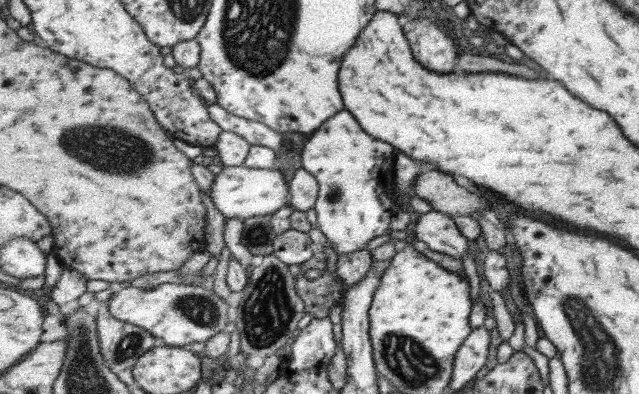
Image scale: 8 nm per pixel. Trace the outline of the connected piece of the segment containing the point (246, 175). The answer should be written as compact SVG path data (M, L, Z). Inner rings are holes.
M244 165L237 167L223 168L220 174L215 176L215 181L211 186L210 197L214 203L214 207L218 209L226 218L239 217L243 220L255 217L256 215L274 215L279 212L281 208L291 204L290 184L285 181L284 173L272 169L251 169Z

